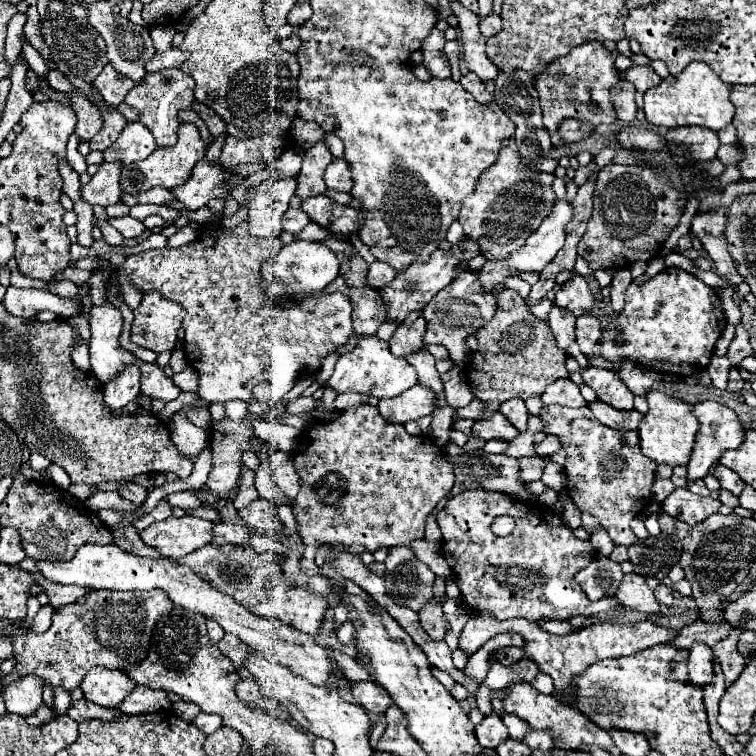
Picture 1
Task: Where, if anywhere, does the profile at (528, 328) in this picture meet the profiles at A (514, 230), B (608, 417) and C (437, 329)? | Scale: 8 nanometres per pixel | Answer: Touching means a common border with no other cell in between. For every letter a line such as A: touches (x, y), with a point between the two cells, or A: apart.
A: apart
B: apart
C: touches (492, 316)

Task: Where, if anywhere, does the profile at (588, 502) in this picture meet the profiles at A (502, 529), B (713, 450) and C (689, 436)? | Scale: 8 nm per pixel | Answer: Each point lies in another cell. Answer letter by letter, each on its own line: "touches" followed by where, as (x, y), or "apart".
A: apart
B: apart
C: touches (642, 451)

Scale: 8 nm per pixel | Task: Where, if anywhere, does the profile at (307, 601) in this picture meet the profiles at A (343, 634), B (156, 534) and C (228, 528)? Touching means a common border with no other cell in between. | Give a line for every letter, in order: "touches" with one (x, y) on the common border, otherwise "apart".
A: apart
B: touches (192, 551)
C: touches (230, 543)

